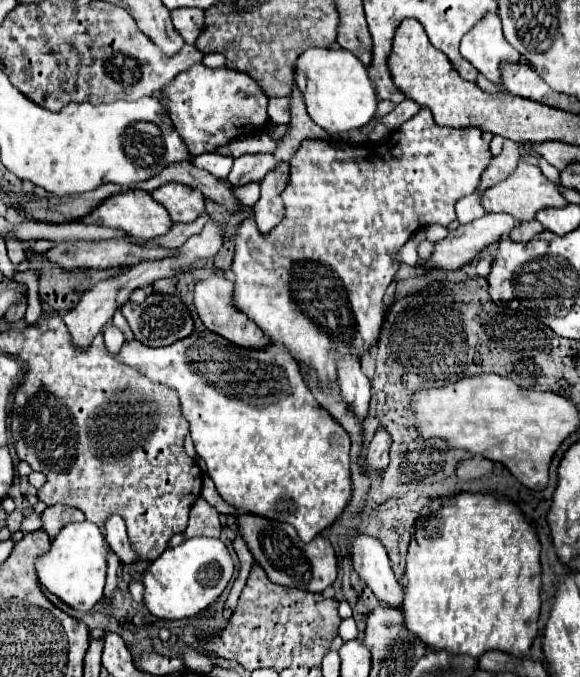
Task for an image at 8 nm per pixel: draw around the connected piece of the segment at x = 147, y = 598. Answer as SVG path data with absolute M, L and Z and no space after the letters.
M220 538L184 540L180 546L166 550L144 572L144 604L158 618L190 618L216 602L216 598L232 580L232 574L234 562Z

